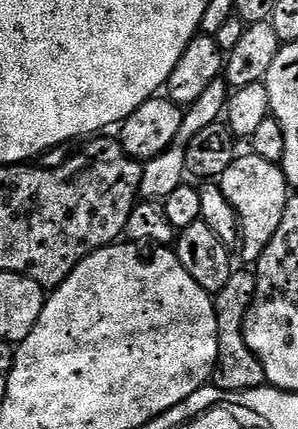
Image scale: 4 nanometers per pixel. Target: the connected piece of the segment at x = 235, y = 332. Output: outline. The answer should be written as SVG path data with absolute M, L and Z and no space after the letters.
M233 269L230 280L222 292L214 295L216 303L216 319L218 320L218 360L216 371L212 373L211 385L226 392L242 392L243 390L257 390L265 385L262 364L258 364L258 356L250 352L244 335L244 321L254 304L256 295L256 276L251 269Z

